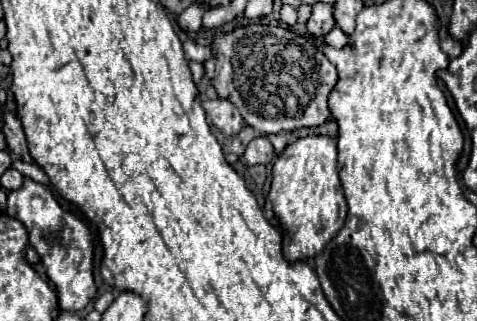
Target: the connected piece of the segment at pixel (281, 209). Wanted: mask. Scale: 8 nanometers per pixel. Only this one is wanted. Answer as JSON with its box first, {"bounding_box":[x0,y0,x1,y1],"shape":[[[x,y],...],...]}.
{"bounding_box":[270,135,348,261],"shape":[[[310,135],[290,143],[274,163],[270,201],[282,233],[284,257],[288,261],[302,261],[318,255],[346,221],[348,203],[340,185],[336,155],[334,137]]]}

